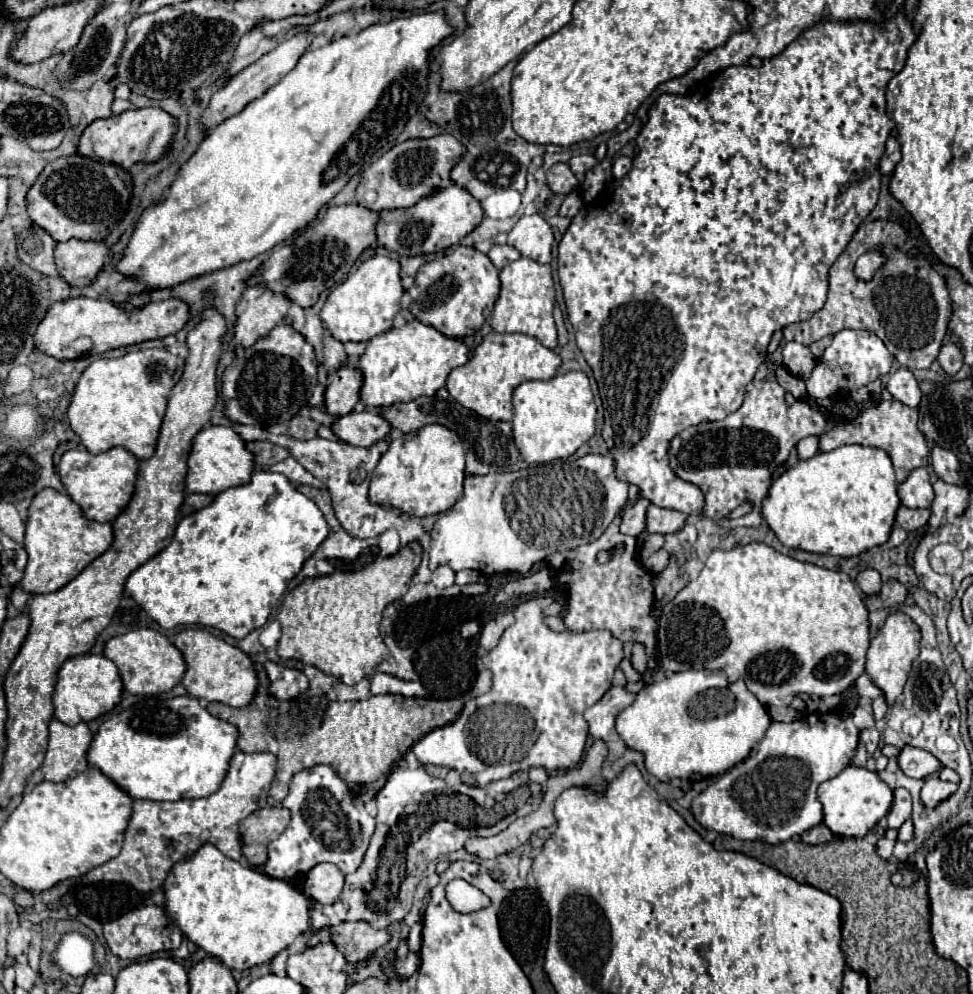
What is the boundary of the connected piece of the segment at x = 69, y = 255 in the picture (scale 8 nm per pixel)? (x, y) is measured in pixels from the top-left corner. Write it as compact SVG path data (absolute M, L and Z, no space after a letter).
M71 238L67 242L59 242L55 248L55 262L59 266L59 274L71 286L87 286L93 284L97 274L109 264L113 258L111 248L103 242L93 240L77 240Z

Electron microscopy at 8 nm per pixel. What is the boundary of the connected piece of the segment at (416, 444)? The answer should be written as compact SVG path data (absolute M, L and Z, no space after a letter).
M427 424L415 434L391 440L389 450L381 456L371 480L369 496L373 502L389 504L409 516L429 516L447 512L463 496L465 450L451 428L443 424Z

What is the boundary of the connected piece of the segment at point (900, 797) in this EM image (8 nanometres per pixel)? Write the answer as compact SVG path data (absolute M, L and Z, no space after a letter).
M897 788L895 790L895 800L893 806L887 814L887 824L889 828L899 830L901 824L911 816L911 794L905 788Z

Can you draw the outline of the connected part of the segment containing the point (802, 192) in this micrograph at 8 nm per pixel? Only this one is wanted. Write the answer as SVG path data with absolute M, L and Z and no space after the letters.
M903 12L883 26L869 22L817 22L813 28L805 30L797 40L793 40L781 54L763 60L761 68L731 66L703 82L697 82L685 96L659 96L655 106L649 110L645 128L637 136L639 152L633 158L631 172L619 180L613 180L591 204L583 206L563 234L563 240L559 242L557 272L565 294L569 322L573 328L577 328L579 322L597 320L601 324L601 330L595 336L577 332L577 346L593 370L599 392L605 392L603 440L617 462L615 470L619 478L627 480L629 484L639 484L641 496L649 498L653 504L685 514L703 512L703 492L695 484L683 482L669 468L669 442L689 426L723 420L727 414L735 412L743 404L747 384L767 358L767 346L773 332L783 330L791 322L803 322L823 308L827 300L827 272L831 264L839 258L853 238L857 226L877 204L881 184L879 158L883 156L885 140L895 126L895 122L891 122L887 116L885 90L887 82L899 70L903 70L913 42L915 32Z

